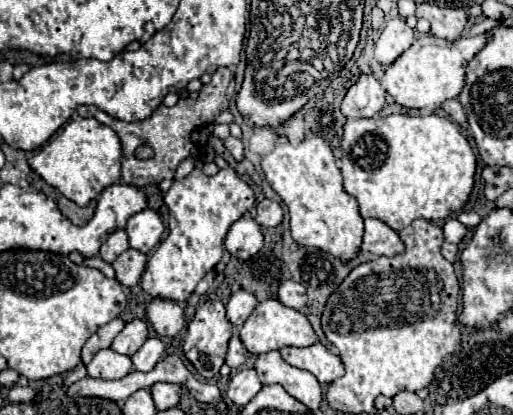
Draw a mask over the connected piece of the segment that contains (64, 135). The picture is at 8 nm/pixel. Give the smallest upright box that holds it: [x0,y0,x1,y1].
[30,119,122,207]

